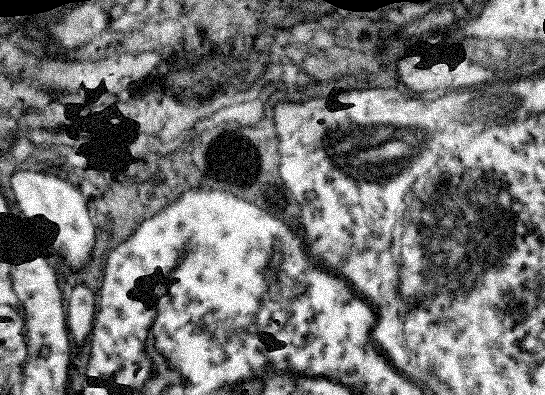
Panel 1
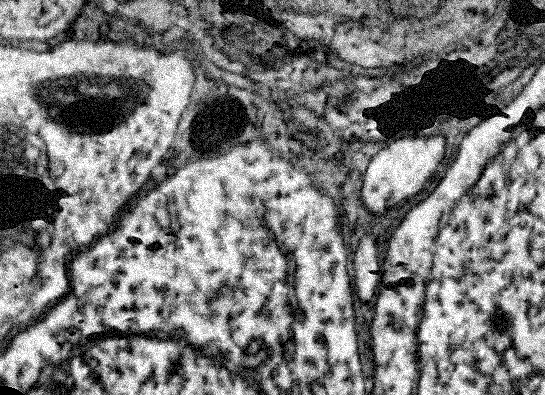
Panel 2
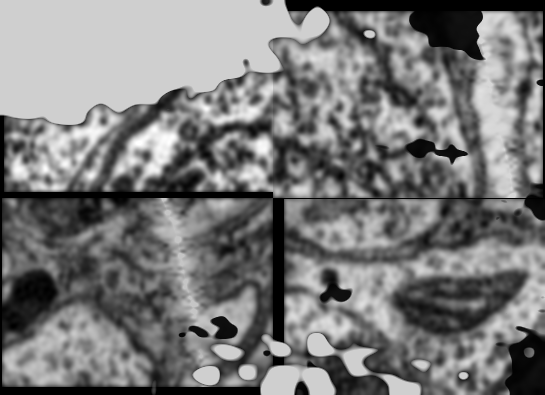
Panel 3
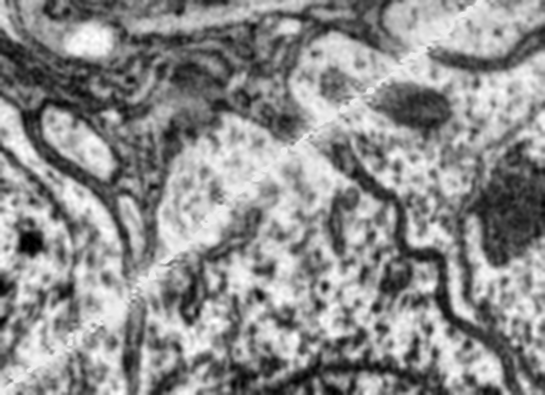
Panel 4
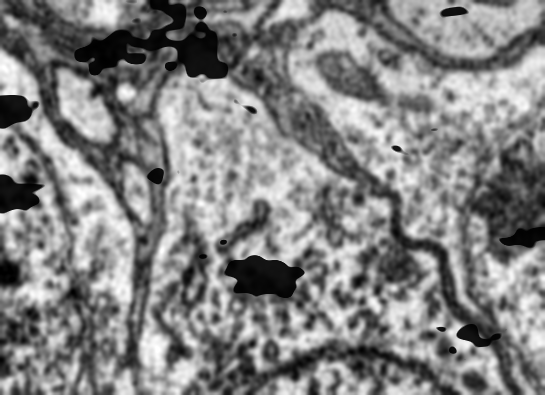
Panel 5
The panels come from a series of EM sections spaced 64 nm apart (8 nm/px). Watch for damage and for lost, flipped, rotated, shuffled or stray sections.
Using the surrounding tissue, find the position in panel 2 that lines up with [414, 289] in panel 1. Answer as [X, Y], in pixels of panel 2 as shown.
[36, 238]

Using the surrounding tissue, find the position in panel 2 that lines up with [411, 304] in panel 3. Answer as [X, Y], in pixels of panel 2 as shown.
[56, 96]

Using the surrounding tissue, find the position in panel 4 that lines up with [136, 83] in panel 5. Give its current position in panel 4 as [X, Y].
[125, 106]

